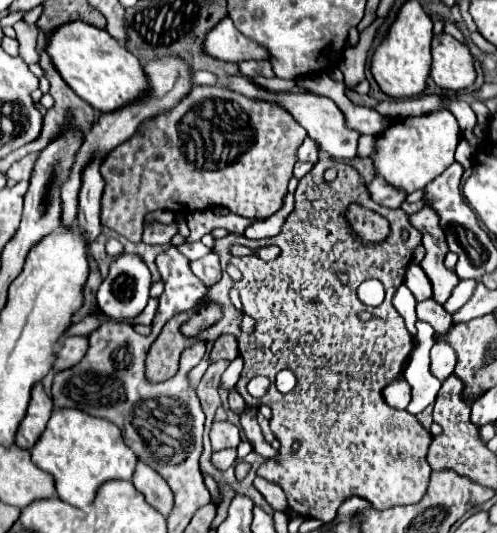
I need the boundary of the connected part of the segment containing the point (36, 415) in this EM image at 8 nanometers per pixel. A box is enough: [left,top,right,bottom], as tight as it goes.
[16,384,52,450]

